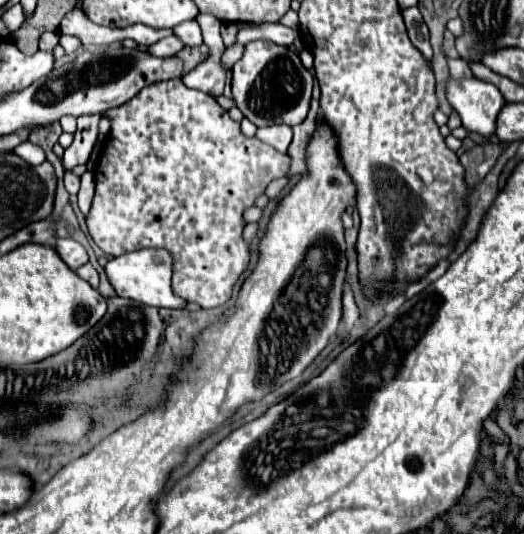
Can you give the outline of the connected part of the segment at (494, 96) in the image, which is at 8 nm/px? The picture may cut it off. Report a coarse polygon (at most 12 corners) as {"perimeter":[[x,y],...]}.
{"perimeter":[[475,76],[449,78],[463,128],[491,136],[505,104]]}

